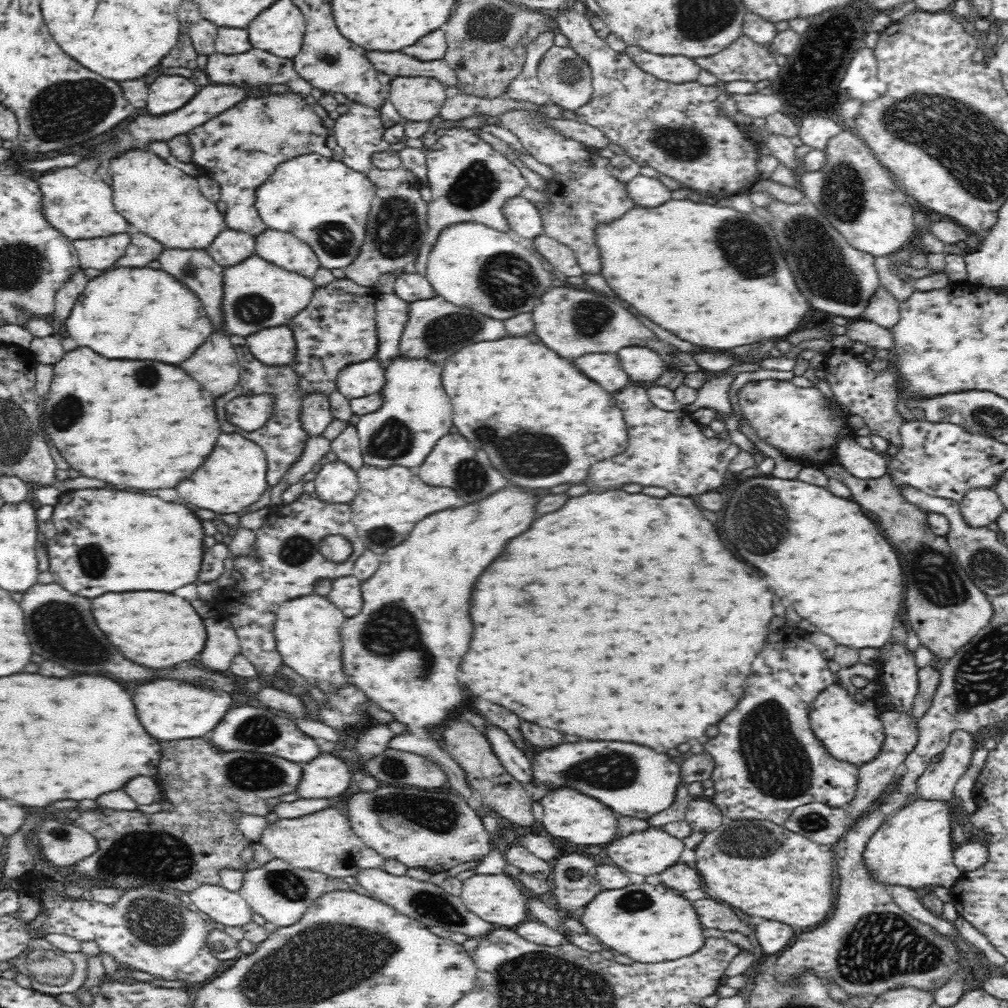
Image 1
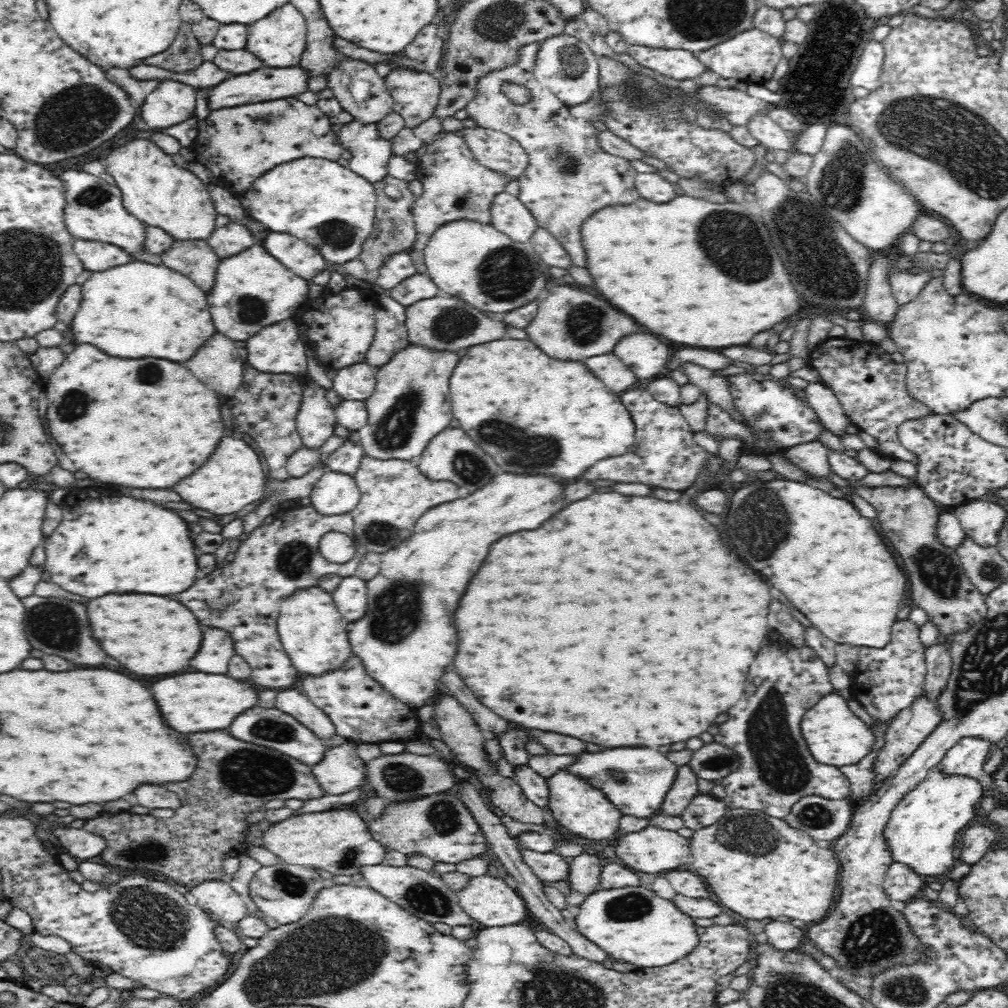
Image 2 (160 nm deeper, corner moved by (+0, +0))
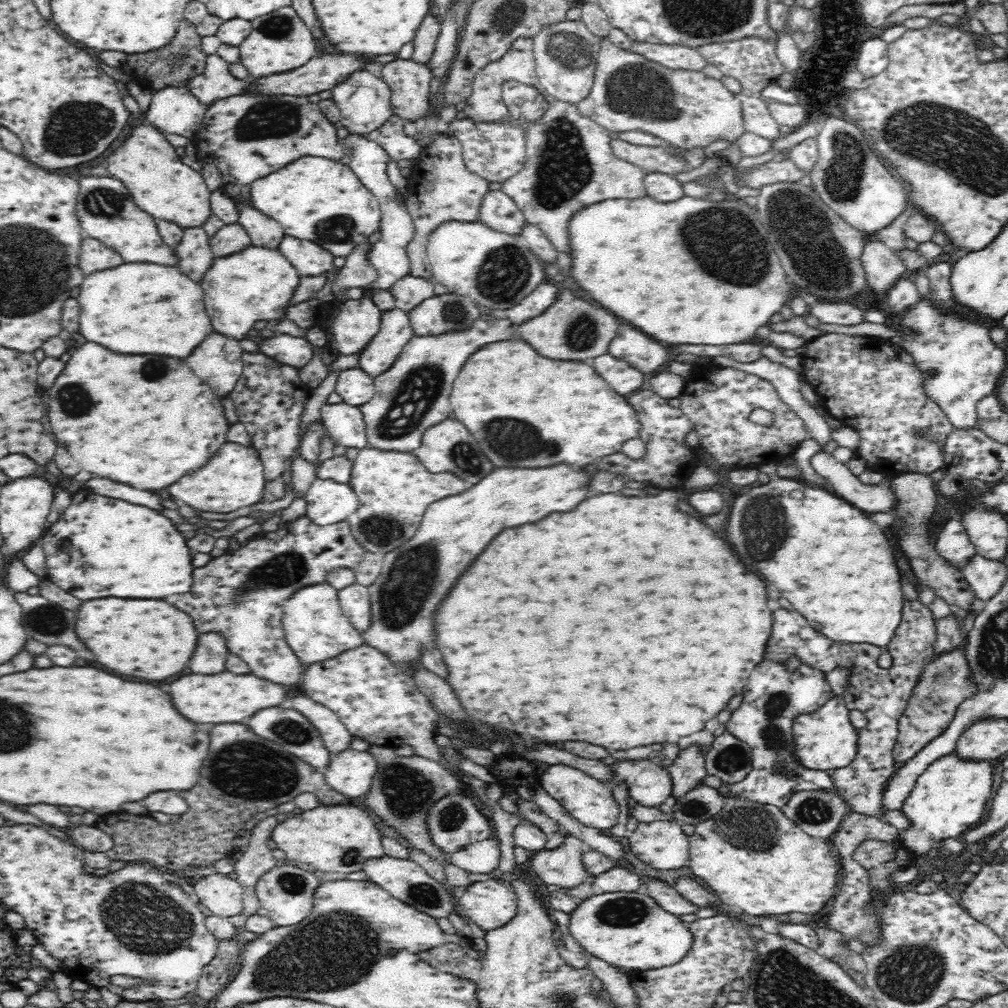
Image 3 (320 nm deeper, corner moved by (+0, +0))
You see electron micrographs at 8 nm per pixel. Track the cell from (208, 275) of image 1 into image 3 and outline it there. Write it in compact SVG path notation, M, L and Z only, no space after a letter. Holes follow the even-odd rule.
M202 227L183 229L182 240L173 251L177 267L198 283L213 267L215 255L210 246L210 237Z

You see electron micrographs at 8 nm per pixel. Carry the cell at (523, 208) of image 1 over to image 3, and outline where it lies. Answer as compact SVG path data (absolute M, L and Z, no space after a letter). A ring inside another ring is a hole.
M499 190L488 191L480 207L480 221L498 232L521 236L529 222L510 195Z

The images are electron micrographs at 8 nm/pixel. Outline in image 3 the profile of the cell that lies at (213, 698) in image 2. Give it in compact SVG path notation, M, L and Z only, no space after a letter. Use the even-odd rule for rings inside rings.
M220 672L216 676L202 676L190 674L182 676L168 684L168 696L172 706L190 722L194 724L230 724L230 722L244 722L260 708L278 707L290 694L292 686L270 684L266 680L258 680L254 676L236 676L232 672Z

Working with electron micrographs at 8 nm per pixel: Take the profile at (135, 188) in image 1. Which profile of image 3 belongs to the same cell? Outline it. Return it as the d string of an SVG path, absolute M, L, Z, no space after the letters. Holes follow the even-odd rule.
M148 124L134 128L122 148L106 158L106 170L128 188L132 202L156 220L167 220L183 229L200 228L213 213L211 193L202 175L183 164L164 133Z

